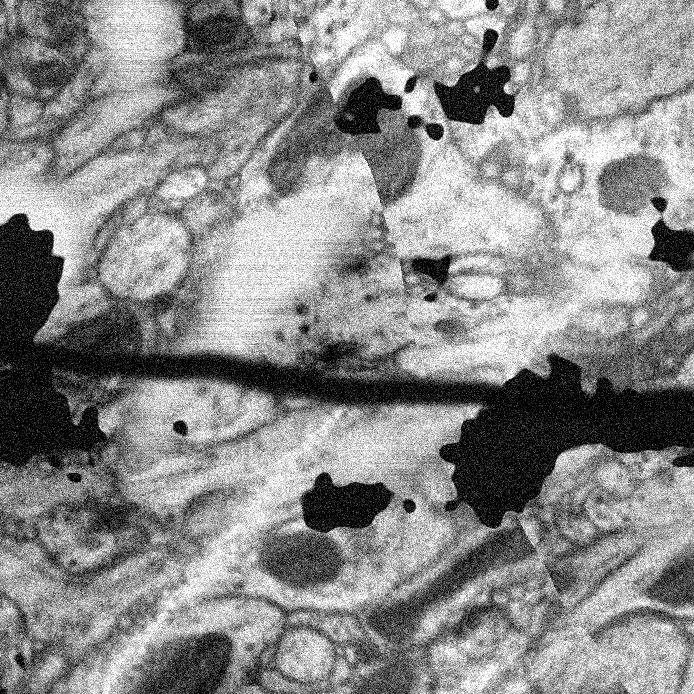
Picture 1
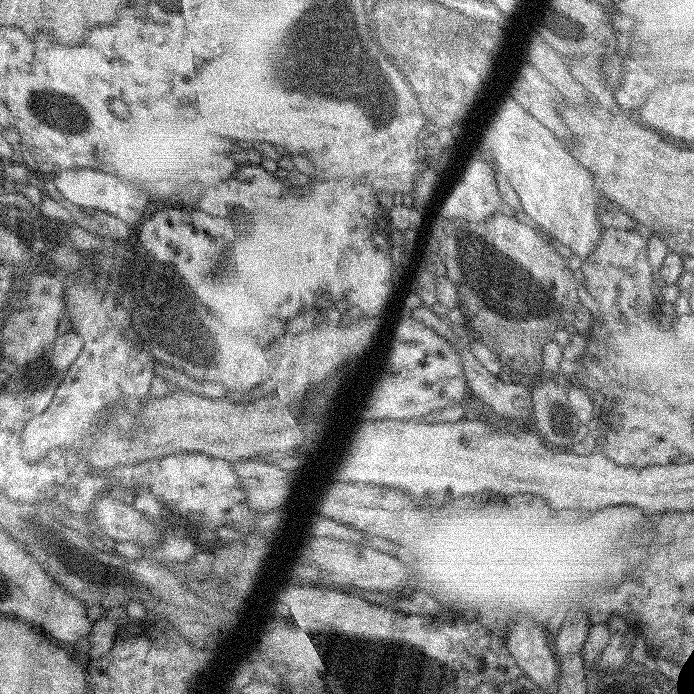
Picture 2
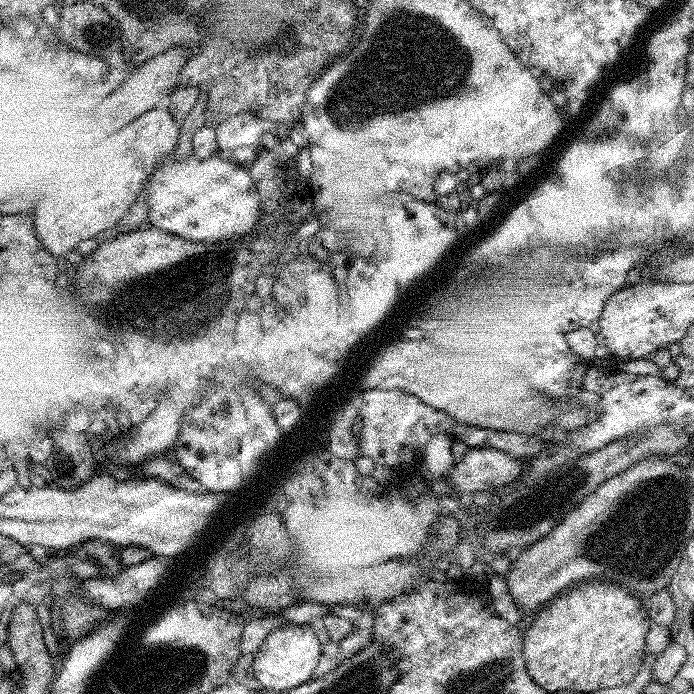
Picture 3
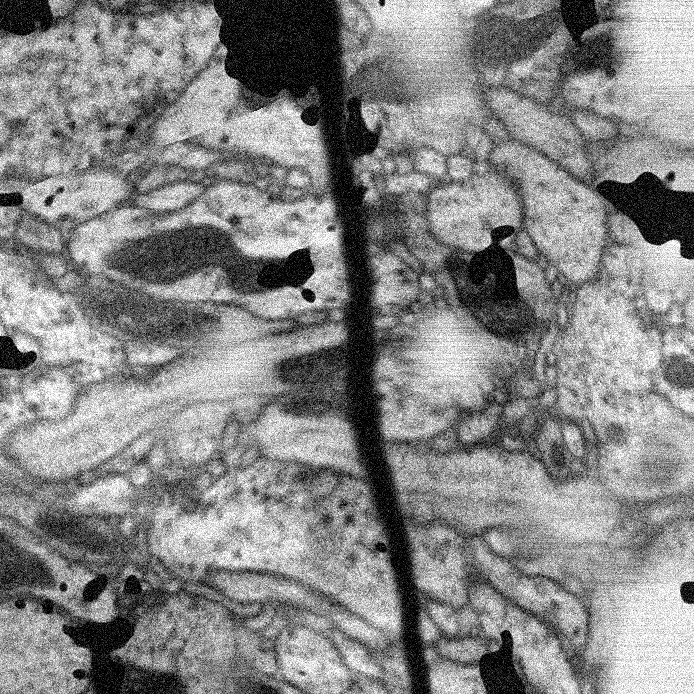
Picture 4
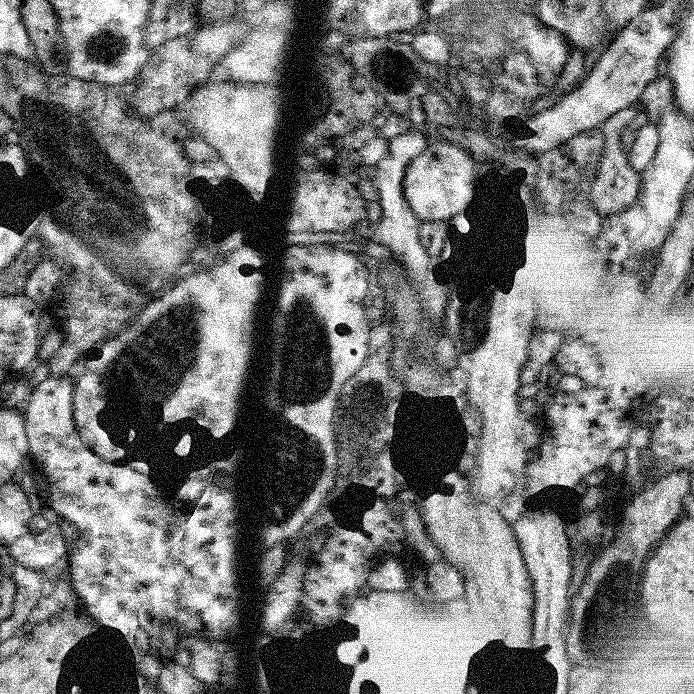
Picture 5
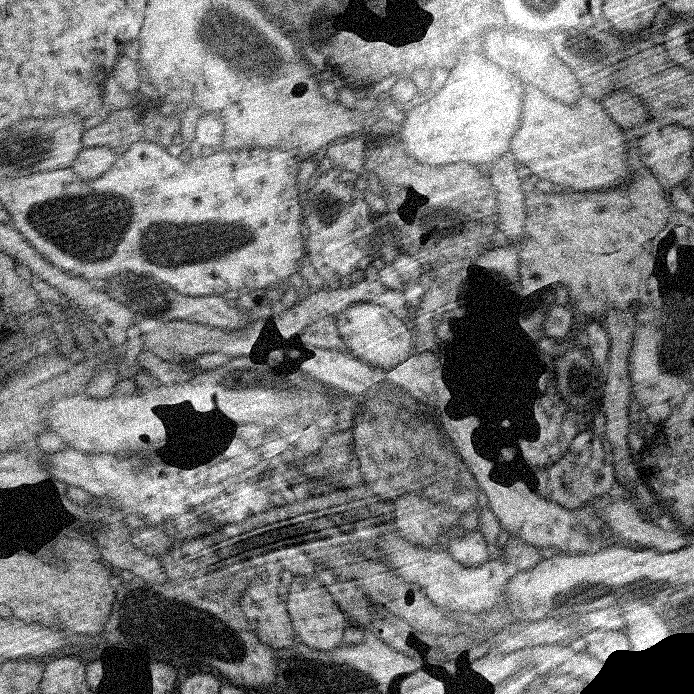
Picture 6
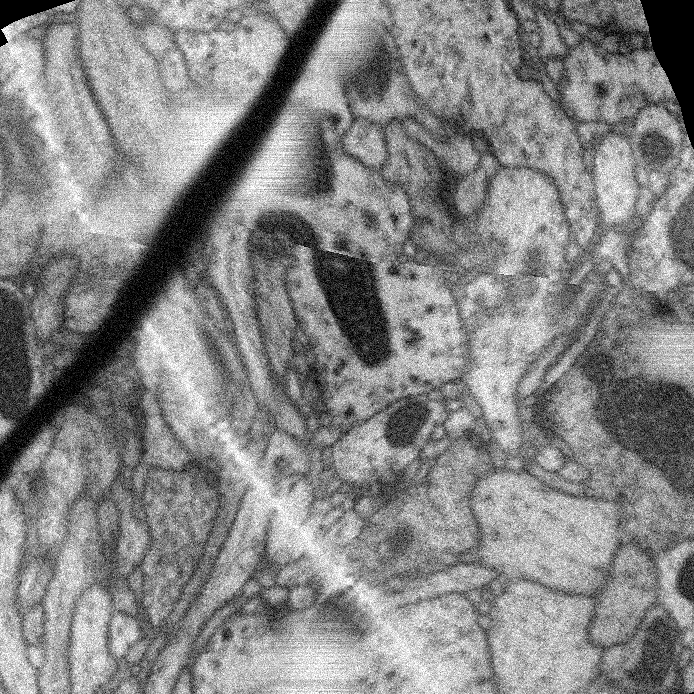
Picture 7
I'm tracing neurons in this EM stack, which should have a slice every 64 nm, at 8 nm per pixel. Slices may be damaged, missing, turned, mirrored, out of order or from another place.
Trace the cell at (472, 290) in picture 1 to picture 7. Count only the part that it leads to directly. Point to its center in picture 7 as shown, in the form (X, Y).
(367, 145)

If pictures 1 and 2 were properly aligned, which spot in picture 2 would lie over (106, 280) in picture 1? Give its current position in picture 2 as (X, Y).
(490, 209)

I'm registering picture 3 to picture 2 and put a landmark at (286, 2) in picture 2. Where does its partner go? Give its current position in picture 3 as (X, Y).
(452, 8)

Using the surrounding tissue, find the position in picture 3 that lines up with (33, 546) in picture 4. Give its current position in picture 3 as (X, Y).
(587, 513)

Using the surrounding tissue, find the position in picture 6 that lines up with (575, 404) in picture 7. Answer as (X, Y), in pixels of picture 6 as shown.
(358, 54)

